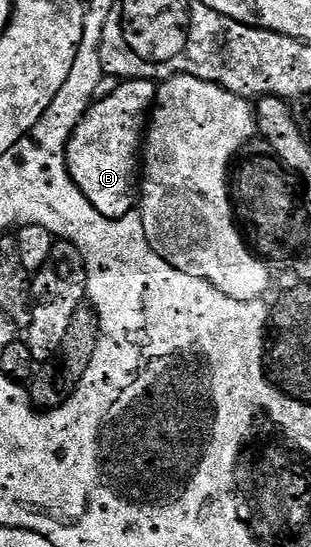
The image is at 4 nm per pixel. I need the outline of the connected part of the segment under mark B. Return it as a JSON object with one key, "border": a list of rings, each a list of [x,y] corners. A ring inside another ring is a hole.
{"border":[[[131,78],[118,81],[114,86],[117,87],[106,98],[101,96],[94,101],[83,120],[73,129],[65,159],[69,165],[71,180],[77,185],[79,192],[87,196],[97,213],[108,218],[122,218],[135,210],[135,179],[139,174],[139,155],[143,150],[147,119],[157,101],[158,83],[152,78]]]}

